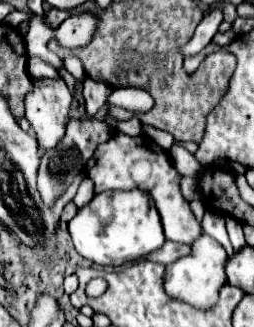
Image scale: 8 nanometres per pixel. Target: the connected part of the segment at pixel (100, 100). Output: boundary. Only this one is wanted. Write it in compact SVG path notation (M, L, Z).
M89 77L83 81L83 97L85 97L89 117L95 117L95 113L105 105L111 91L113 87L109 87L109 83L105 81L93 81Z

